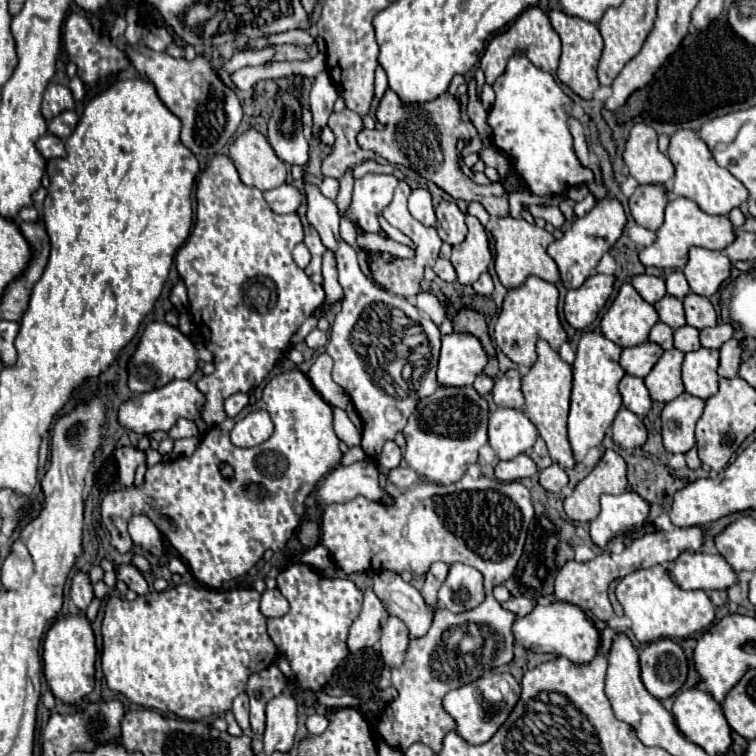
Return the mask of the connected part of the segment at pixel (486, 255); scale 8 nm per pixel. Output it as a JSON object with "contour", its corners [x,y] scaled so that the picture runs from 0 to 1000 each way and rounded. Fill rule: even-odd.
{"contour":[[[616,284],[619,311],[608,324],[598,327],[598,351],[608,377],[624,377],[651,348],[646,311],[630,287]]]}

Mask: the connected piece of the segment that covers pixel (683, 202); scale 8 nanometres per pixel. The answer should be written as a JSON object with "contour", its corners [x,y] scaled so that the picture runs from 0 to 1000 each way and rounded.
{"contour":[[[897,261],[886,266],[878,276],[878,295],[868,306],[868,319],[847,332],[847,345],[854,353],[873,353],[873,356],[902,356],[910,345],[910,329],[915,324],[931,329],[958,329],[963,321],[971,319],[971,300],[963,287],[955,284],[937,284],[931,282],[918,266],[907,261]]]}

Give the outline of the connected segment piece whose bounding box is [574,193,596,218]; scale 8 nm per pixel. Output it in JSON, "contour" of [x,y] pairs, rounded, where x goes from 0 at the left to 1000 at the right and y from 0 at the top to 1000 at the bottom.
{"contour":[[[779,255],[769,267],[761,270],[759,282],[763,287],[774,286],[787,271],[787,262]]]}

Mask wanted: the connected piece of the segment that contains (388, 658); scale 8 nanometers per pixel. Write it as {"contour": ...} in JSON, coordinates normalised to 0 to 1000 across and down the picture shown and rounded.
{"contour":[[[513,816],[513,821],[505,829],[505,843],[503,843],[503,866],[511,882],[524,885],[534,877],[534,866],[540,858],[540,832],[537,827],[524,819],[524,816]]]}

